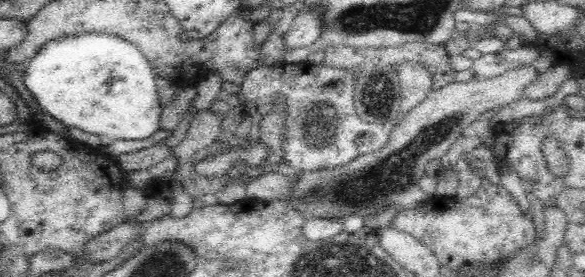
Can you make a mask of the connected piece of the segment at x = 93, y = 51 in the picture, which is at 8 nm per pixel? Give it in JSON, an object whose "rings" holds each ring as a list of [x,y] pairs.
{"rings":[[[83,33],[80,35],[65,35],[64,37],[50,40],[47,44],[41,46],[38,53],[31,58],[27,66],[21,68],[24,71],[23,82],[32,94],[33,98],[38,101],[38,106],[49,113],[52,118],[59,120],[66,127],[75,127],[79,130],[96,134],[108,141],[114,140],[141,140],[155,134],[159,130],[159,120],[161,120],[162,108],[155,82],[158,69],[150,65],[150,62],[143,56],[138,46],[131,44],[115,35],[103,33]]]}

